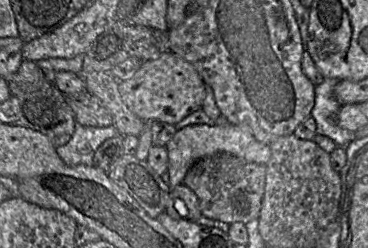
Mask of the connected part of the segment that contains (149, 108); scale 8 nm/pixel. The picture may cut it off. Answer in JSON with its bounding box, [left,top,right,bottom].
[118,52,206,125]

